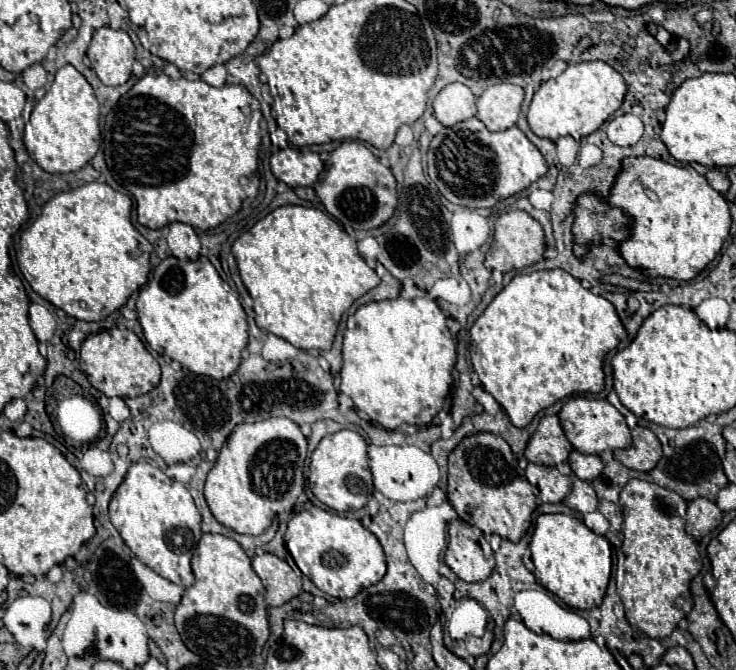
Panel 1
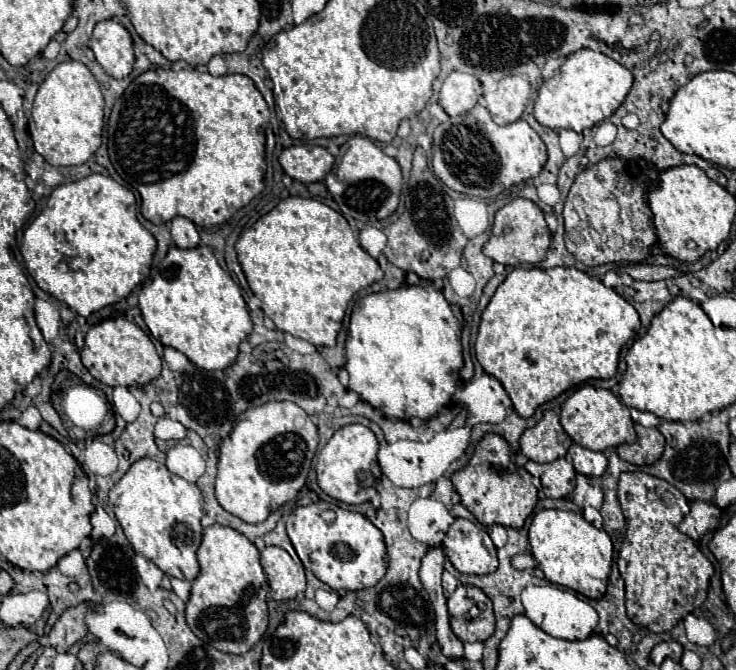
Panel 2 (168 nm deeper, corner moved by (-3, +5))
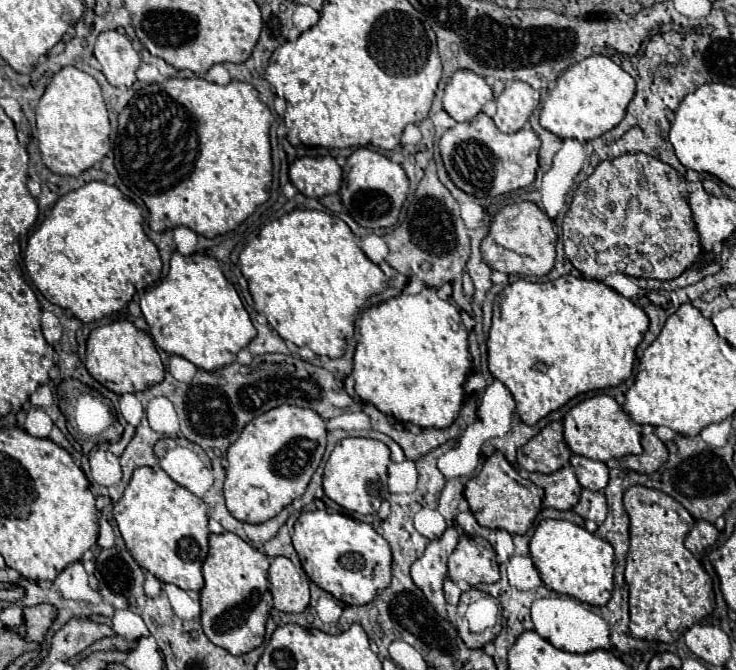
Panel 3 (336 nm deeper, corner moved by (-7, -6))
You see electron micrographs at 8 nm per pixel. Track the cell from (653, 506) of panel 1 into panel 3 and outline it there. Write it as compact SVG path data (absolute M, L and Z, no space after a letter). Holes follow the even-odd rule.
M643 485L629 487L623 495L623 505L630 521L630 546L625 565L631 613L629 631L637 639L673 643L683 635L679 631L693 627L715 609L713 579L683 545L683 539L695 525L695 519L667 493ZM671 615L681 619L679 631L667 629L665 623Z

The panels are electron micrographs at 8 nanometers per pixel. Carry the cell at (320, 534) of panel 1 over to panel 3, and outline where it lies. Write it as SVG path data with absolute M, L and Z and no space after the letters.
M329 508L304 512L293 533L293 547L309 579L345 605L367 605L391 583L391 549L367 523Z

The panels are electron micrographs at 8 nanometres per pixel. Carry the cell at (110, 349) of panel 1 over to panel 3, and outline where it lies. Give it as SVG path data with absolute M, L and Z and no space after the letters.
M117 321L93 329L87 339L85 367L93 379L97 379L103 387L117 395L145 391L161 383L165 377L165 367L153 339L141 329L137 329L131 321Z

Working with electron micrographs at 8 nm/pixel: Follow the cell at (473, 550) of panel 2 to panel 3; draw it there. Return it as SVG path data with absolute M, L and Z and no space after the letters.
M461 535L457 549L449 557L449 577L453 581L465 581L471 587L499 581L495 549L487 543L487 539L479 539L477 535Z

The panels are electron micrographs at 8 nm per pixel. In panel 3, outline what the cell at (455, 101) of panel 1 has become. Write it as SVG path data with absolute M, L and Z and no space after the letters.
M457 71L445 87L443 107L455 121L471 121L491 99L491 87L483 77L471 71Z

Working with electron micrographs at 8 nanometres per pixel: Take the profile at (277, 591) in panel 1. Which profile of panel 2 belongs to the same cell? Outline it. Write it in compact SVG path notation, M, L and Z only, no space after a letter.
M267 546L261 552L261 566L267 574L267 582L271 588L271 598L273 600L291 600L295 598L299 592L305 592L307 581L303 566L297 566L293 562L293 558L287 554L287 550L277 548L277 546Z

